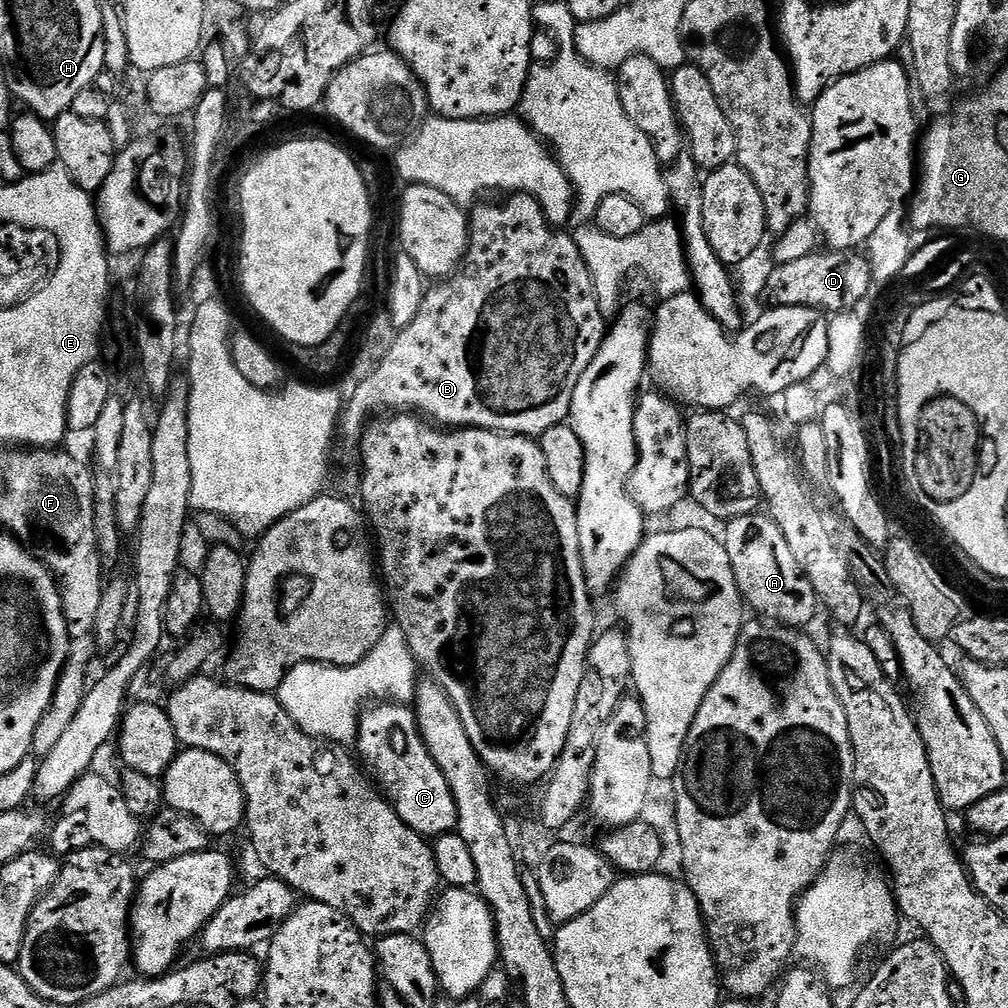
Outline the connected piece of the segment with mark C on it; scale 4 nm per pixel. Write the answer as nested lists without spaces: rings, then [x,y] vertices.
[[[391,702],[373,703],[360,717],[359,744],[363,763],[370,772],[372,767],[371,775],[394,805],[398,818],[402,818],[410,830],[425,838],[456,832],[458,806],[454,794],[434,758],[430,758],[430,750],[424,744],[411,707]]]

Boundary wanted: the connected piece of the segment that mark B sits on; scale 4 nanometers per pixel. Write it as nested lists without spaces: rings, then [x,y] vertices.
[[[512,194],[507,197],[505,204],[484,204],[480,202],[471,209],[468,221],[468,251],[465,252],[459,268],[451,276],[441,279],[427,289],[422,298],[422,306],[418,306],[418,314],[410,326],[399,329],[394,344],[387,351],[381,364],[374,370],[372,376],[359,381],[355,385],[352,397],[347,397],[340,414],[338,425],[342,436],[352,443],[359,445],[360,437],[365,428],[373,419],[375,408],[388,408],[384,410],[411,410],[429,421],[440,426],[454,428],[488,428],[492,432],[513,432],[516,436],[539,438],[550,426],[558,426],[568,420],[568,411],[574,398],[574,390],[578,386],[578,378],[590,366],[594,354],[598,354],[600,344],[606,335],[604,312],[600,309],[601,297],[597,296],[592,285],[592,275],[578,250],[575,239],[568,236],[559,227],[549,224],[544,217],[540,203],[533,196]]]

